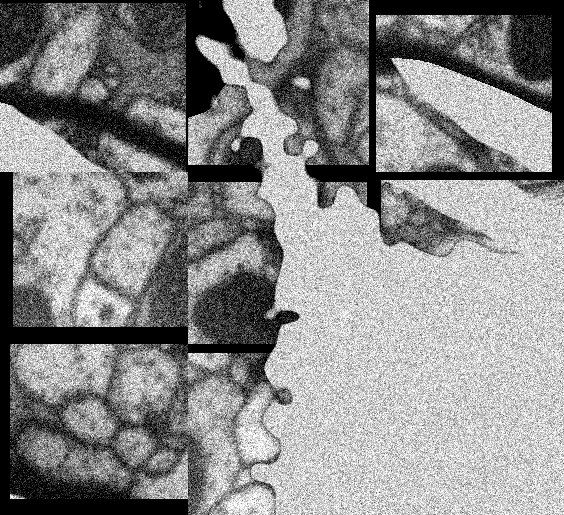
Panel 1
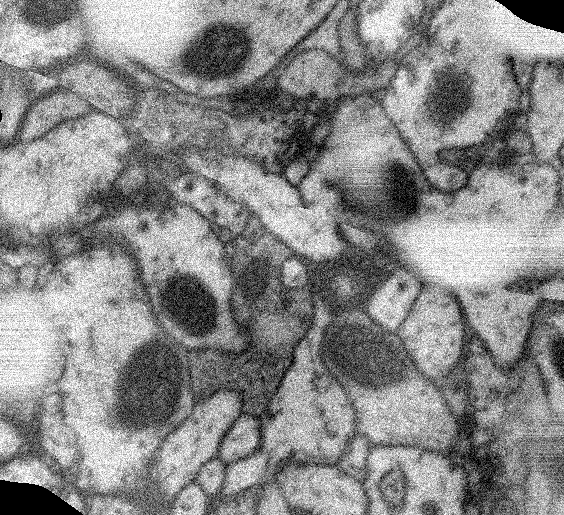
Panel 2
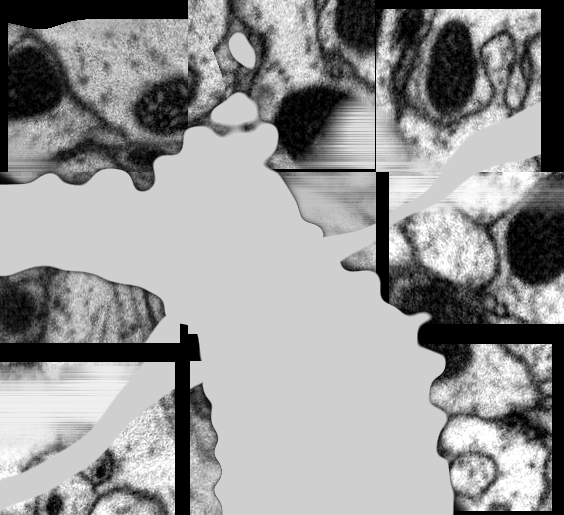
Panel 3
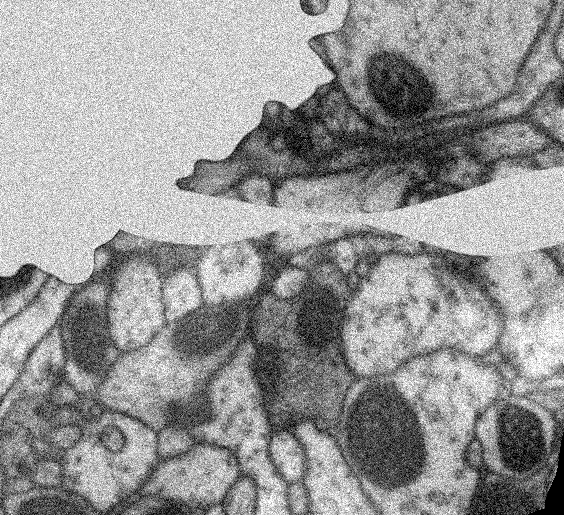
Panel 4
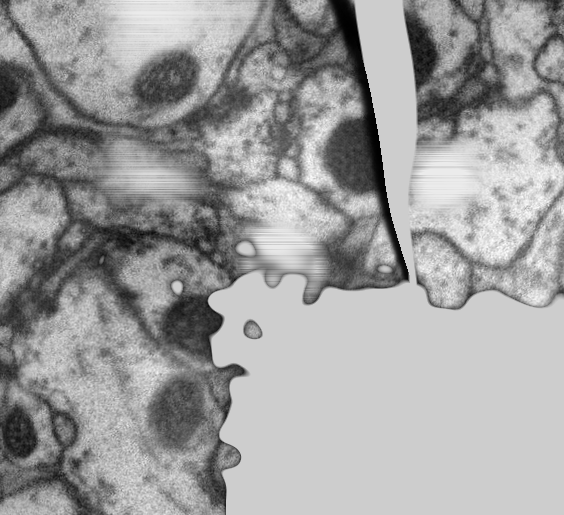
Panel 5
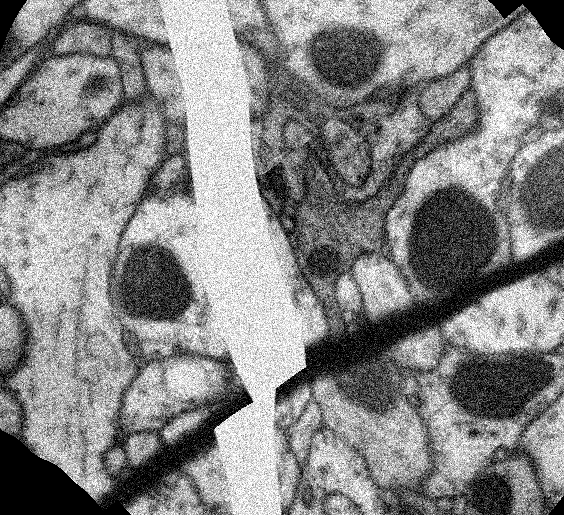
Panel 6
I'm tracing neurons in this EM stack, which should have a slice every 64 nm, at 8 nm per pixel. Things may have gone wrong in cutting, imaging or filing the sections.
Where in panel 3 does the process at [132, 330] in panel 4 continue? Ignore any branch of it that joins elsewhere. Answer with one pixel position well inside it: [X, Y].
[447, 245]

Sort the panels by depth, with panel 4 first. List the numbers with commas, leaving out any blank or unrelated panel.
4, 2, 5, 1, 6, 3

